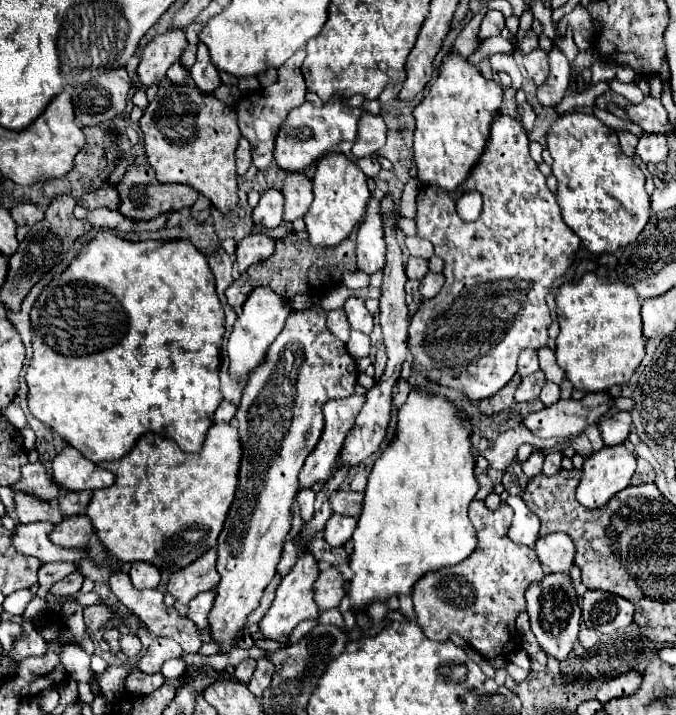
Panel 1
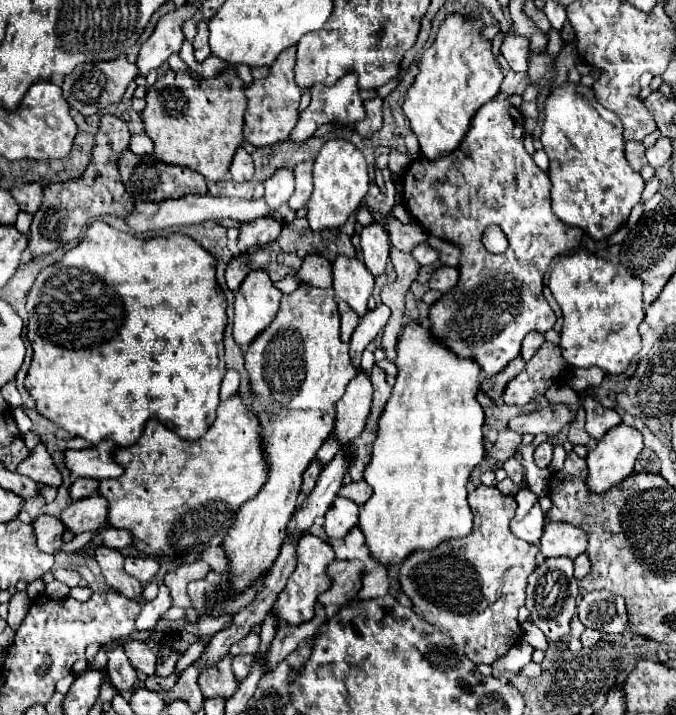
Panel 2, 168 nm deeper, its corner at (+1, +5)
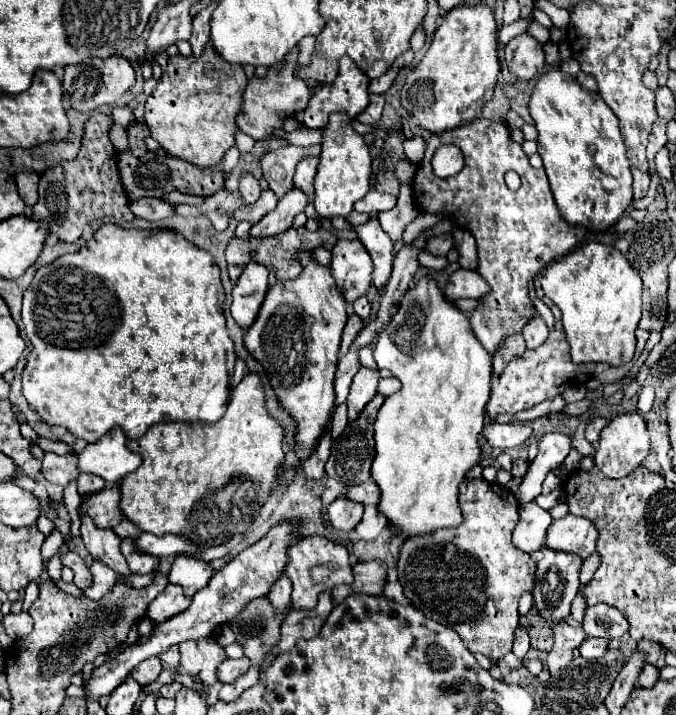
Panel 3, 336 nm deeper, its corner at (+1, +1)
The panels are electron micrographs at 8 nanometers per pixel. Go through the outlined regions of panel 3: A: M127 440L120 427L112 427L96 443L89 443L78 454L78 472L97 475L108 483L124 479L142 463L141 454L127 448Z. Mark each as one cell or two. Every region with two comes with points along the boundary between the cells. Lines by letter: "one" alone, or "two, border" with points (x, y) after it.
A: one

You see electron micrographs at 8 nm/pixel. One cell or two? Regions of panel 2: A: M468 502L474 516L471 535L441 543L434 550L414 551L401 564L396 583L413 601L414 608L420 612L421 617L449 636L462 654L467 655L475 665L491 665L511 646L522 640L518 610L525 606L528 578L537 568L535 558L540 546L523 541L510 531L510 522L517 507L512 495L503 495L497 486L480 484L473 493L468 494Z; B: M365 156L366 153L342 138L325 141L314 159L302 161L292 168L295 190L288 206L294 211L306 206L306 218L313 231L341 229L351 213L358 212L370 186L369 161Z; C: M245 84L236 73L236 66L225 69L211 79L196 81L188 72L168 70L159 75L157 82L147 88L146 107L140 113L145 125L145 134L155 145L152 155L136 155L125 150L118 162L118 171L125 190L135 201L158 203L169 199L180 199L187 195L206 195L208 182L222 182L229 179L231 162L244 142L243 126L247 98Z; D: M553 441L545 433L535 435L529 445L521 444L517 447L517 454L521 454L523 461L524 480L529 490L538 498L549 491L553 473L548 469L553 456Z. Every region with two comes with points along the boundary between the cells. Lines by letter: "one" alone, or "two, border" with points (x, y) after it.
A: one
B: two, border (313, 159), (311, 170), (313, 187), (306, 205)
C: two, border (152, 155), (161, 162), (186, 166), (198, 172), (208, 181)
D: two, border (548, 440), (543, 440), (532, 453), (533, 461), (539, 467), (545, 466), (547, 468)

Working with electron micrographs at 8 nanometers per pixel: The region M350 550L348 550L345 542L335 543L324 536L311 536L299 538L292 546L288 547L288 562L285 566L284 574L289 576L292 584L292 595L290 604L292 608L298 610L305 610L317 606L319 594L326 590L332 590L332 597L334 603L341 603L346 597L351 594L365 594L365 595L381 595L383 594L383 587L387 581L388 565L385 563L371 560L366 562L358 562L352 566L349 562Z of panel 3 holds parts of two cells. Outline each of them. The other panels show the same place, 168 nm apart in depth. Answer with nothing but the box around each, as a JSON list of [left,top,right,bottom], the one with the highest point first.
[[284,536,354,610],[332,560,388,603]]

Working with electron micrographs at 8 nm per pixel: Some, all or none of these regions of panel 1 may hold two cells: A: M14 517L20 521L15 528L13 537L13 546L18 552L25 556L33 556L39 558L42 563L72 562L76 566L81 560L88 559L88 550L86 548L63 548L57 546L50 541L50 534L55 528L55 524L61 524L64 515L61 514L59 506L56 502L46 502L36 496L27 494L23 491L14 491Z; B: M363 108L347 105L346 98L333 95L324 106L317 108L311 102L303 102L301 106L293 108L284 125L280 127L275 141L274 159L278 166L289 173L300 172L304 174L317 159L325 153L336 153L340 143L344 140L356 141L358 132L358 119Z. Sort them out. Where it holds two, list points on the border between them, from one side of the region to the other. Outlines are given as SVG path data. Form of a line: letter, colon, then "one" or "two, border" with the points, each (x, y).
A: two, border (20, 523), (47, 520), (54, 525)
B: one

